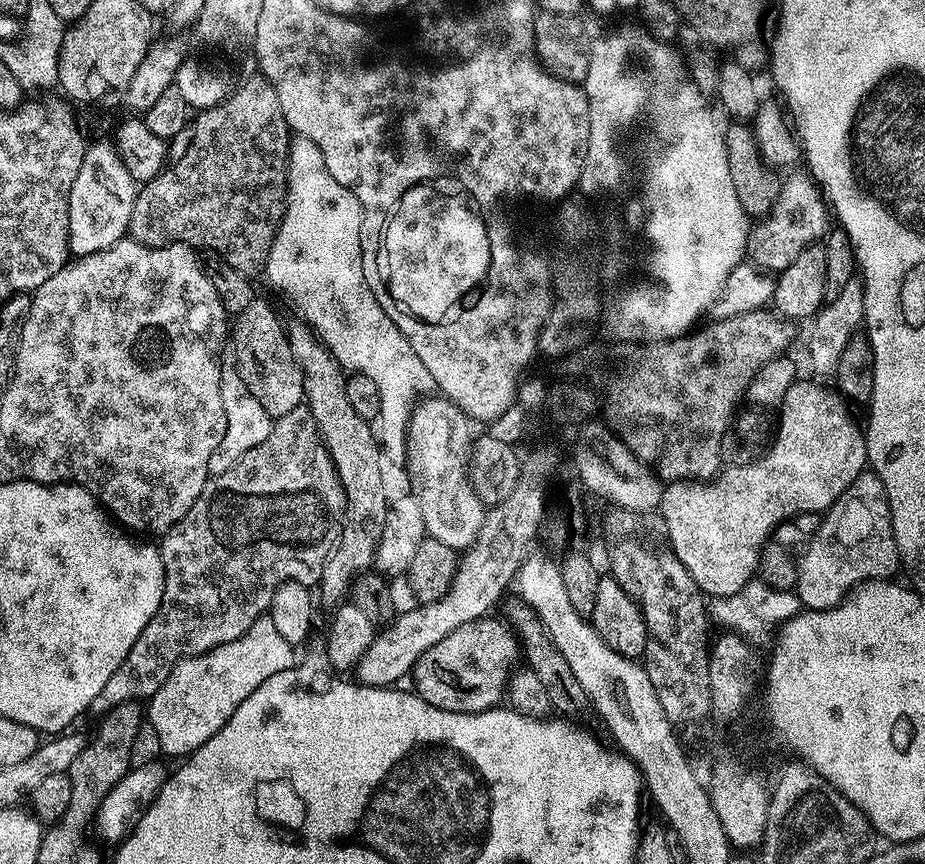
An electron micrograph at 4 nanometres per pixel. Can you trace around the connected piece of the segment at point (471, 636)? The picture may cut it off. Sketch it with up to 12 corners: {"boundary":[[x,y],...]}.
{"boundary":[[507,623],[458,626],[414,669],[430,706],[487,712],[522,644]]}

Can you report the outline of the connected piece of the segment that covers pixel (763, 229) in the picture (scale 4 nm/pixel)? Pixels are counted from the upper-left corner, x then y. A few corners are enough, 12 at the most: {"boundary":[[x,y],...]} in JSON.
{"boundary":[[809,175],[785,179],[746,256],[778,274],[829,231]]}

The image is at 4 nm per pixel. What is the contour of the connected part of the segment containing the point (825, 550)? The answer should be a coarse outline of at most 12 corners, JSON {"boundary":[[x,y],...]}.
{"boundary":[[865,470],[823,513],[794,591],[836,608],[902,565],[886,490]]}

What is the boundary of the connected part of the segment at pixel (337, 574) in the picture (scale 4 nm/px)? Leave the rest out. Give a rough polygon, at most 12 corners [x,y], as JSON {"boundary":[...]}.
{"boundary":[[303,322],[288,341],[304,403],[344,491],[340,538],[322,566],[336,606],[373,567],[390,502],[373,425],[348,376]]}

